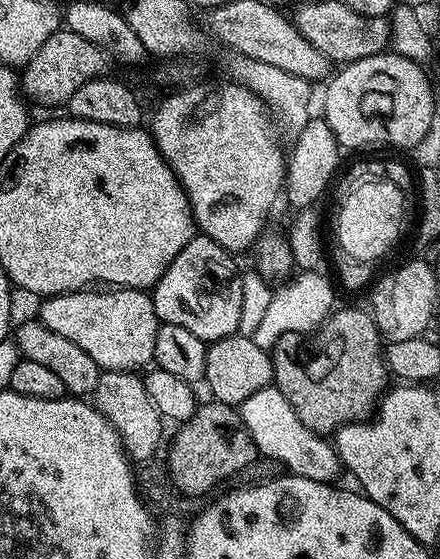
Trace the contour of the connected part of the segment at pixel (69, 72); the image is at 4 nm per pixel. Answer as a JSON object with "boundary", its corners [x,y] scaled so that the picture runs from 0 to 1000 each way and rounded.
{"boundary":[[[152,48],[132,50],[123,61],[109,64],[80,102],[48,125],[48,165],[86,188],[148,190],[164,177],[164,168],[191,156],[191,148],[243,129],[241,109],[245,111],[243,93],[218,77],[191,70]]]}

